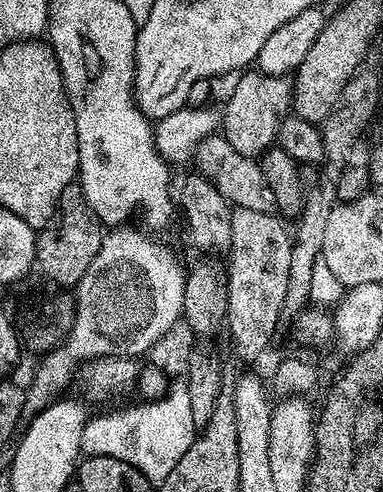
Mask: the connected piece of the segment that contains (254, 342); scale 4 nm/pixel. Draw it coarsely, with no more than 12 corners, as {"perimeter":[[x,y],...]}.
{"perimeter":[[233,209],[227,250],[237,349],[257,357],[283,316],[291,248],[270,214]]}

